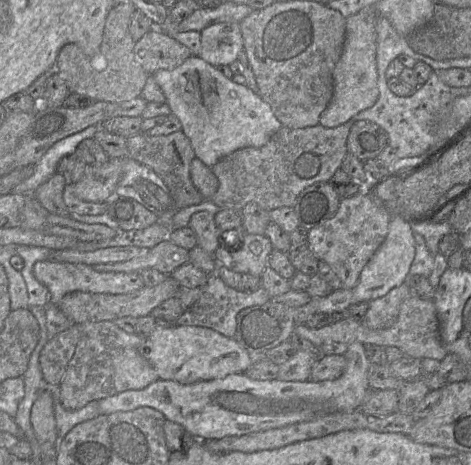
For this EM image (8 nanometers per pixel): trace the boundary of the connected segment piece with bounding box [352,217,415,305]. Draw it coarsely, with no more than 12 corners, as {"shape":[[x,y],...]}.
{"shape":[[391,218],[384,242],[352,289],[352,305],[406,282],[412,226]]}

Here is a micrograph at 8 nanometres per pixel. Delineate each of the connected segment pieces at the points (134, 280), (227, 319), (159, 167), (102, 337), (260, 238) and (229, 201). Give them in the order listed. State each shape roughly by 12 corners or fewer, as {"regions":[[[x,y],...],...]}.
{"regions":[[[39,261],[33,275],[59,305],[73,291],[126,294],[138,273],[84,263]],[[209,276],[200,298],[176,321],[234,338],[238,314],[271,300]],[[182,130],[127,138],[129,157],[169,187],[178,211],[204,201]],[[85,323],[59,384],[63,407],[157,381],[145,337]],[[246,233],[238,249],[219,245],[219,266],[261,277],[272,250],[266,235]],[[350,119],[280,128],[211,167],[211,202],[293,207],[330,182],[348,153]]]}

